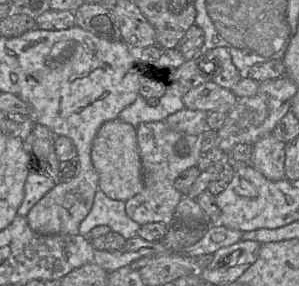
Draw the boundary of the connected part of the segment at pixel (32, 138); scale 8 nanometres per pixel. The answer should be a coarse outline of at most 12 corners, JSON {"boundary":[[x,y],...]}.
{"boundary":[[35,123],[25,140],[38,170],[59,180],[55,135]]}

